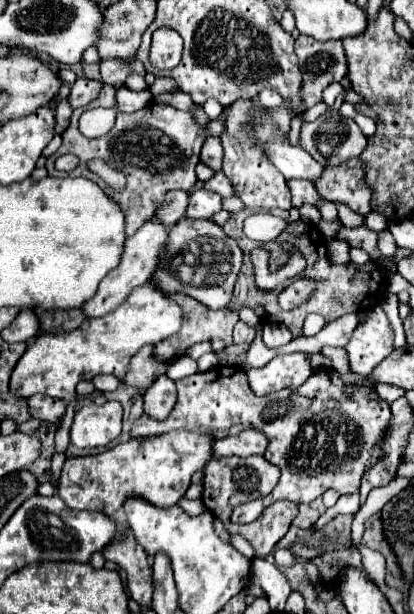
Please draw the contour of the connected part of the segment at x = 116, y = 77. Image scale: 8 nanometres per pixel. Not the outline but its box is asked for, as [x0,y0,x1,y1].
[101,60,139,88]

